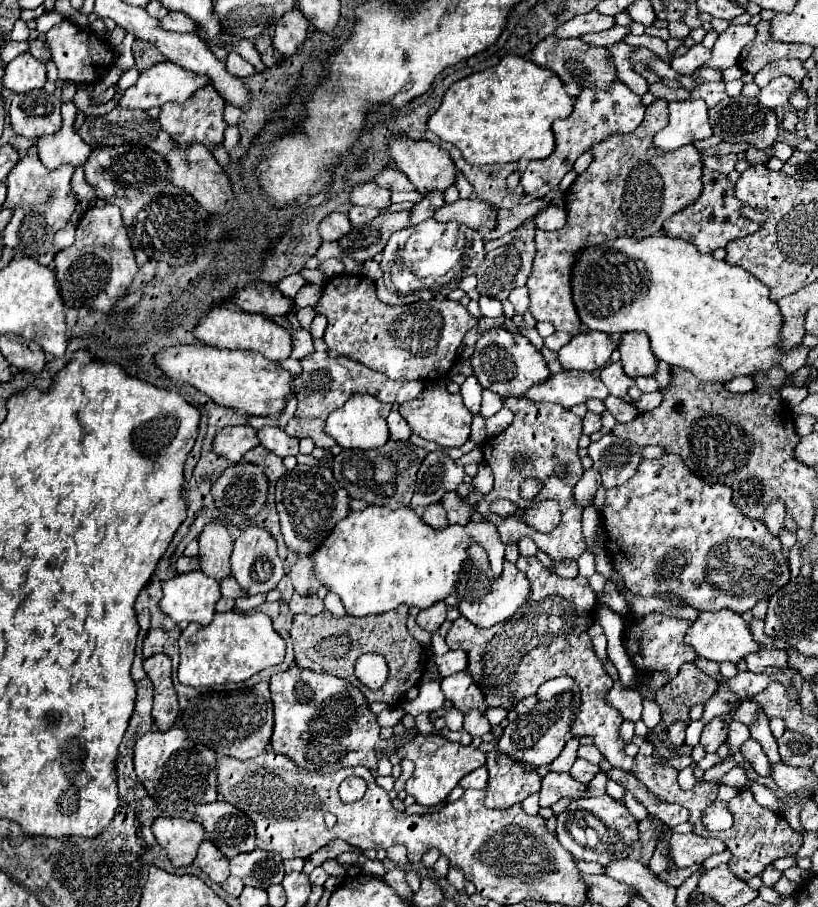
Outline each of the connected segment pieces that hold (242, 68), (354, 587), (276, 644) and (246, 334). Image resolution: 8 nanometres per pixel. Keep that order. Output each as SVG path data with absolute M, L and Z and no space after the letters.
M229 53L227 57L227 71L235 77L251 77L255 75L255 69L251 63L247 63L239 53Z
M369 505L363 511L349 511L309 557L313 561L313 577L339 595L349 615L363 617L397 609L401 603L425 609L445 599L453 591L471 541L479 541L485 547L491 569L499 575L505 543L493 523L471 521L435 531L409 507L389 511L387 507Z
M215 613L207 627L189 623L179 637L179 683L189 687L211 687L219 683L247 681L255 673L283 663L285 641L277 635L265 613Z
M213 307L205 317L201 317L201 321L193 327L193 335L205 343L205 345L213 345L213 347L223 347L223 349L247 349L247 351L259 351L261 355L265 355L271 361L281 361L289 357L291 351L291 335L275 325L273 321L269 321L263 315L255 315L255 313L245 313L239 309L229 309L229 307Z

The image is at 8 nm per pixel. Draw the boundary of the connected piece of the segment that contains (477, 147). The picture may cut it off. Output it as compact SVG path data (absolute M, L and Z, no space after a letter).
M517 55L503 57L497 65L473 73L461 81L455 81L443 95L441 107L429 117L427 129L439 139L453 143L471 165L509 163L519 159L547 159L555 149L555 137L551 125L559 117L569 117L573 111L573 99L565 93L561 79L549 71L533 65L533 61Z

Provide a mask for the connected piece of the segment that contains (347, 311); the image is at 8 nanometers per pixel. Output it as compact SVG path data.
M349 273L325 281L315 311L329 321L323 337L329 349L393 381L435 381L445 377L455 363L465 331L477 323L459 301L429 299L411 305L381 303L371 279Z

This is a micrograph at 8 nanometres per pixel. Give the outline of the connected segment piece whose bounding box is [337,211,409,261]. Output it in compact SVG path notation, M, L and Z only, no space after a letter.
M409 211L385 213L365 225L353 225L353 231L349 231L337 243L351 259L367 261L385 249L395 231L405 227L409 227Z

